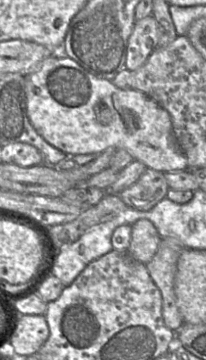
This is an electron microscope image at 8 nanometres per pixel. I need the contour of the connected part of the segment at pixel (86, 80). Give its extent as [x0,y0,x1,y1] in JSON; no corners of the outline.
[25,53,187,173]

